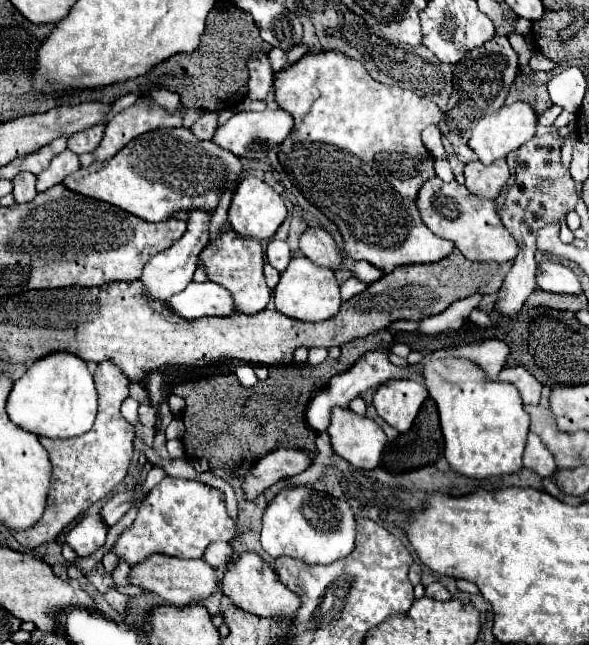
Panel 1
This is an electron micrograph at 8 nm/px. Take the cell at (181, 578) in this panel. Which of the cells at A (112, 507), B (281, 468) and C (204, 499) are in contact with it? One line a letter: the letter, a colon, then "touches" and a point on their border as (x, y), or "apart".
A: apart
B: apart
C: touches (167, 555)

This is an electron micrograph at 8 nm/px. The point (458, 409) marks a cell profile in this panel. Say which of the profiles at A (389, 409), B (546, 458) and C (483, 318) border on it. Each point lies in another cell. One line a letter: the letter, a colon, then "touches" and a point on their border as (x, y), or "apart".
A: touches (424, 385)
B: touches (523, 449)
C: apart

